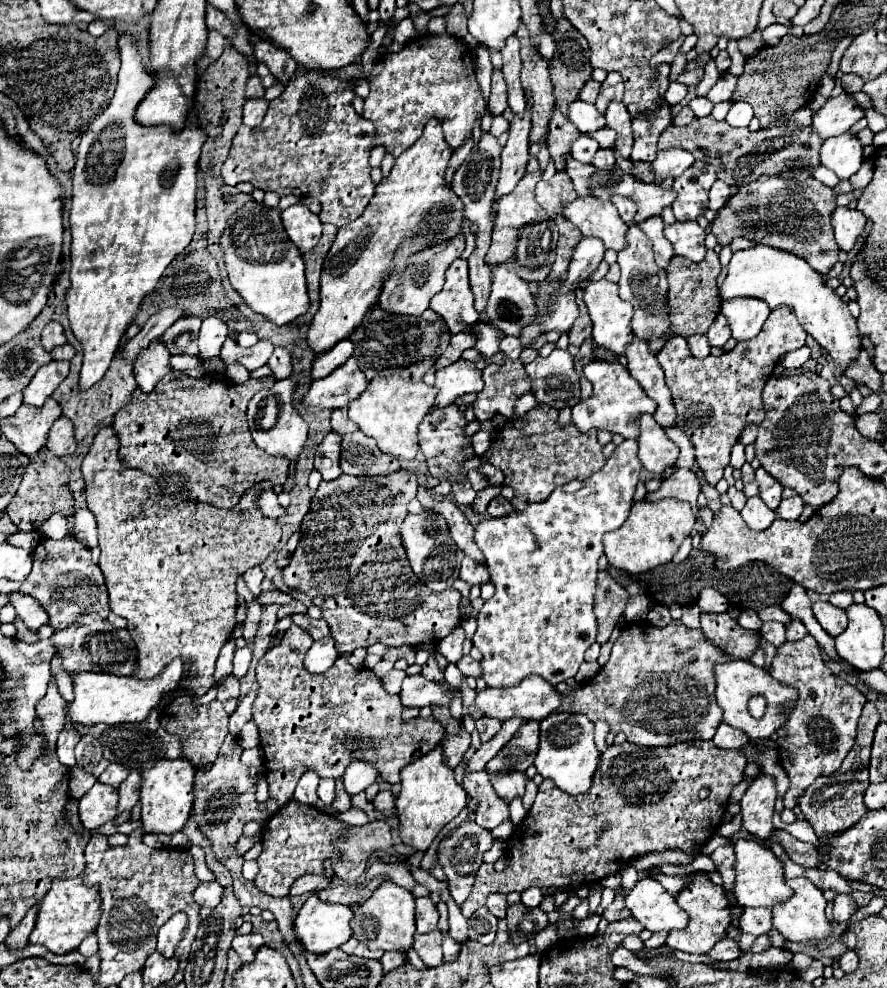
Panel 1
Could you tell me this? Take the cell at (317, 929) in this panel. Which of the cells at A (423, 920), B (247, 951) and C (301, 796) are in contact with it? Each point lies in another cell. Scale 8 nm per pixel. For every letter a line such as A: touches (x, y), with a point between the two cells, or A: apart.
A: apart
B: apart
C: apart

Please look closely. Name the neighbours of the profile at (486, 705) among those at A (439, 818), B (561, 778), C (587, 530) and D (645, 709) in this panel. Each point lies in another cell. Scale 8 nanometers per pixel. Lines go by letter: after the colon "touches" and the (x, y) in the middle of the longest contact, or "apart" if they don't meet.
A: apart
B: touches (548, 716)
C: touches (522, 680)
D: touches (561, 702)

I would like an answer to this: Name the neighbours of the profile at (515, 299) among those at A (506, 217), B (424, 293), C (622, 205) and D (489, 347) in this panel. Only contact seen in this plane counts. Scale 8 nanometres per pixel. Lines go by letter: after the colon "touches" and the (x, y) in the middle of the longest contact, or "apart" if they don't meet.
A: touches (498, 264)
B: apart
C: apart
D: touches (494, 324)

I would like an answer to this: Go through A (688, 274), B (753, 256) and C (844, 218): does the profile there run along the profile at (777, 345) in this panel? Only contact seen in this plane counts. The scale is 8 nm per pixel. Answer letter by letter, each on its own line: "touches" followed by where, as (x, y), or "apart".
A: touches (680, 335)
B: touches (795, 316)
C: apart

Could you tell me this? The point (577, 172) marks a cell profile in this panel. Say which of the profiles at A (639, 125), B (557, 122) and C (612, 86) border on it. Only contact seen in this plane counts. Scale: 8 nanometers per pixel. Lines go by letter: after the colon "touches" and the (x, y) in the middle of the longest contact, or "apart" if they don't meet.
A: apart
B: touches (565, 162)
C: apart

